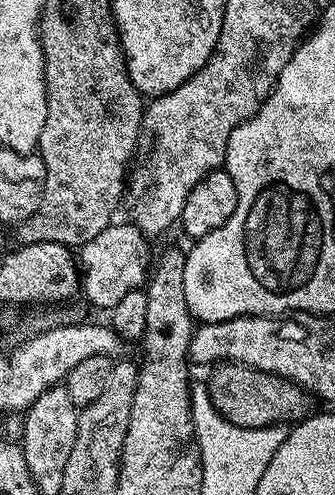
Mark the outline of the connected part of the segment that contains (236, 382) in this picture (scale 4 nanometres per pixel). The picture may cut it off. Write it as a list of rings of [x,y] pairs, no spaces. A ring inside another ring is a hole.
[[[222,363],[212,368],[213,376],[207,382],[209,396],[213,398],[213,404],[217,412],[227,421],[231,421],[240,427],[271,427],[274,425],[293,425],[306,418],[310,414],[309,402],[311,396],[305,388],[284,379],[278,375],[268,375],[262,371],[256,371],[245,367],[241,363]]]

